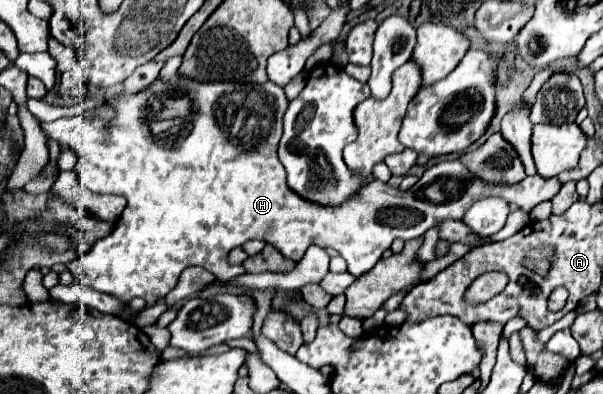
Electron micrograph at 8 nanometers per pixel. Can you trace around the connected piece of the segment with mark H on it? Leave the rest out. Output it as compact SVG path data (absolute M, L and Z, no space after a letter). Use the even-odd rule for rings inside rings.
M175 75L171 83L161 83L157 79L143 93L125 99L115 95L107 103L117 109L117 117L113 121L91 121L87 115L75 115L61 117L51 123L41 123L41 129L49 139L57 141L59 145L71 147L77 153L75 171L79 175L79 181L87 189L111 191L113 195L123 195L127 199L127 207L115 227L115 233L97 239L91 245L89 253L69 263L69 269L79 283L99 293L113 295L121 301L131 301L133 297L145 299L147 305L161 301L175 287L181 271L191 265L205 267L223 281L241 275L246 272L243 266L229 265L225 257L233 247L239 247L249 239L261 239L269 245L275 245L285 257L293 261L299 261L303 257L303 251L307 251L311 243L319 247L333 247L347 261L347 271L359 277L375 267L383 251L389 249L397 237L409 241L421 237L427 229L445 219L461 219L467 207L471 207L481 197L499 195L507 203L515 203L521 211L531 213L535 205L553 199L553 195L559 191L557 177L545 179L539 173L525 177L517 185L497 187L491 183L483 183L471 177L471 173L459 163L459 159L453 159L425 169L421 179L407 191L393 189L387 183L375 179L361 185L351 195L351 199L345 199L339 207L325 207L303 199L287 185L283 165L277 159L277 145L281 139L283 115L289 101L285 97L285 91L275 83L251 85L251 93L247 93L235 83L191 83L189 79L179 79L179 75ZM179 97L189 97L191 103L191 113L185 117L183 125L179 129L175 127L161 135L153 135L151 113L157 111L157 107L165 107L165 101ZM103 125L111 127L111 131L107 131L109 145L103 145L103 135L99 135L99 127Z

